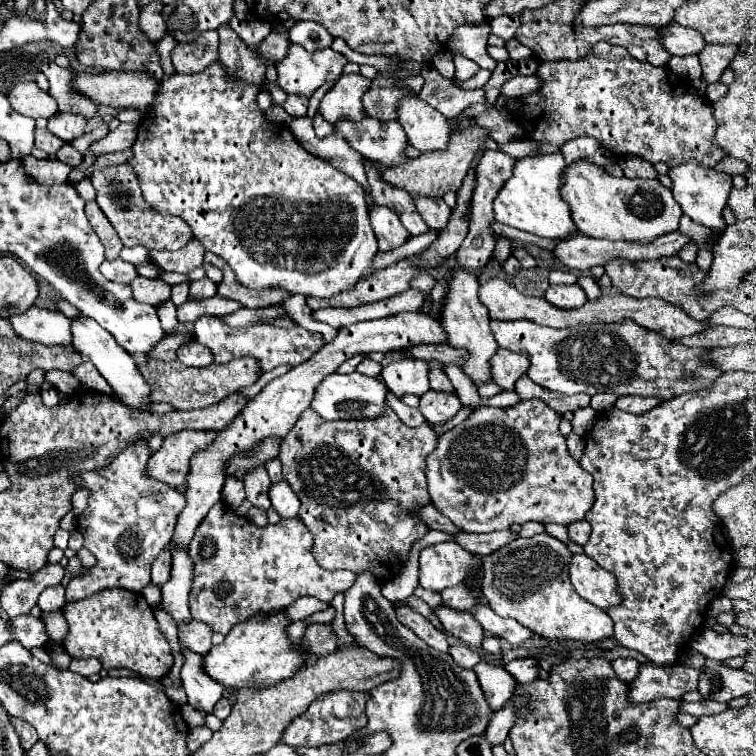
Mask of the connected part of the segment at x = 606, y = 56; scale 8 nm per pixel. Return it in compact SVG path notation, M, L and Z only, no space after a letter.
M600 41L600 43L596 43L596 45L592 47L592 51L590 51L586 57L576 59L576 61L546 61L546 63L540 63L540 67L538 67L536 73L538 73L538 77L544 81L544 85L542 85L540 91L524 97L524 103L526 103L528 107L524 107L518 123L524 127L526 139L542 141L542 147L540 147L538 153L554 153L554 151L558 151L566 141L588 135L588 137L594 137L596 141L600 141L608 151L612 151L612 153L616 153L616 155L636 155L636 157L646 159L648 163L658 163L658 161L662 161L662 163L666 163L668 167L680 165L680 163L690 161L690 159L696 159L702 167L714 167L716 161L720 161L720 159L724 157L724 151L722 151L718 145L714 145L714 131L716 131L718 123L716 123L714 117L712 117L712 103L710 103L706 97L694 97L692 93L688 93L686 83L684 83L680 77L676 77L674 73L670 73L666 67L654 67L654 65L648 65L648 63L644 63L644 61L638 61L638 59L634 59L634 57L632 57L626 49L622 49L622 47L610 45L610 43L606 43L606 41Z

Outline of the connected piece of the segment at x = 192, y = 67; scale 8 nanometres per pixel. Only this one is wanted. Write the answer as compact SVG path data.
M200 33L190 43L178 43L172 51L172 65L178 73L198 73L218 59L218 33Z

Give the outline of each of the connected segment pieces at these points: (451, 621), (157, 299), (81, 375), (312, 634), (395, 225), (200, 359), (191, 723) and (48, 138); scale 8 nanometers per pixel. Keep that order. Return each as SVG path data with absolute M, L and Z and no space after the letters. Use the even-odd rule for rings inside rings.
M436 607L434 609L436 617L440 619L442 627L452 633L456 639L460 639L462 643L466 643L472 649L480 649L482 647L482 637L484 637L484 629L480 627L480 623L476 623L472 613L460 613L454 611L450 607Z
M138 275L130 287L134 291L136 301L140 301L140 303L150 303L156 307L170 299L170 285L162 279L146 279L146 277Z
M84 361L80 365L76 365L74 369L70 369L70 373L88 389L98 389L98 391L104 391L104 393L110 393L114 395L114 391L110 389L110 385L106 383L106 379L98 373L98 369L94 369L94 363L92 361Z
M312 625L302 637L304 649L314 655L328 655L338 649L338 643L330 631L330 625Z
M374 205L370 209L370 223L372 223L372 229L376 233L380 251L400 247L410 237L410 233L406 233L406 229L400 225L394 209Z
M190 339L188 343L180 345L178 349L178 359L188 365L188 367L206 367L212 363L212 353L210 349L206 349L202 343L198 343L196 339Z
M186 703L186 705L182 705L180 709L182 717L187 723L189 729L204 725L206 716L203 712L193 708L188 703Z
M36 129L36 147L42 149L48 155L54 155L60 147L64 145L64 141L56 135L52 135L48 129Z

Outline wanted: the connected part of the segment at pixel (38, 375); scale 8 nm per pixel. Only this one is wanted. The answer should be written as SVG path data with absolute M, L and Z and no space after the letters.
M34 369L34 373L30 373L30 377L28 377L28 391L30 393L38 393L40 387L42 387L42 383L44 383L42 369Z

